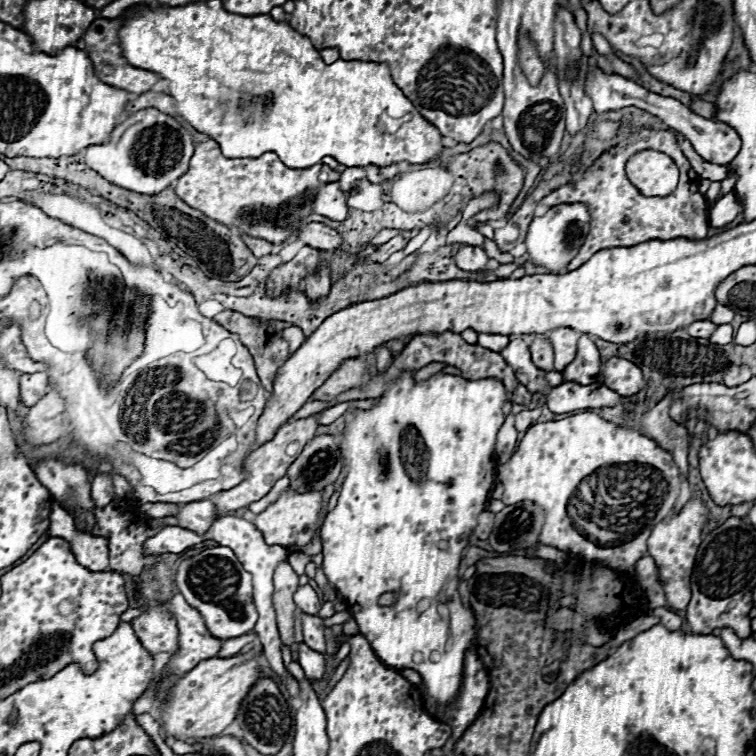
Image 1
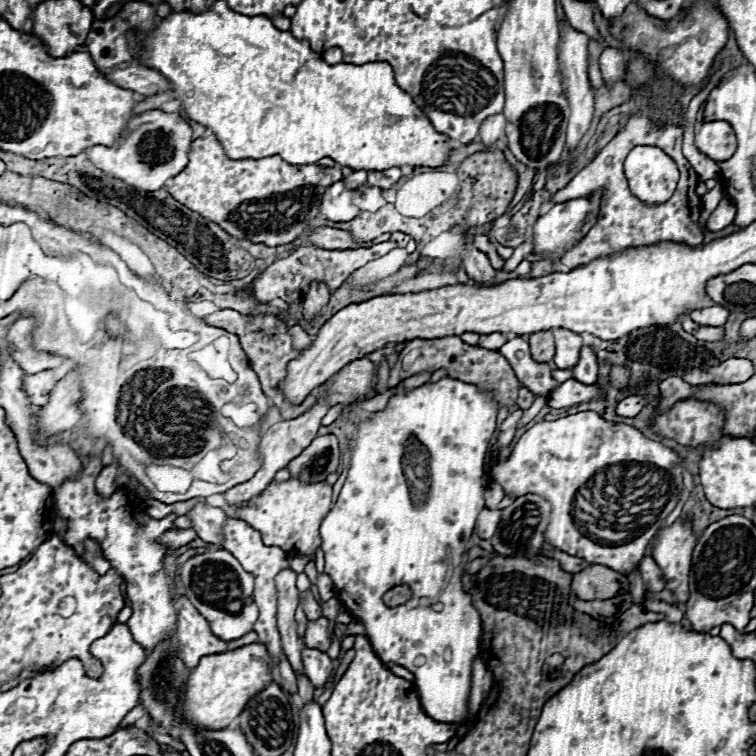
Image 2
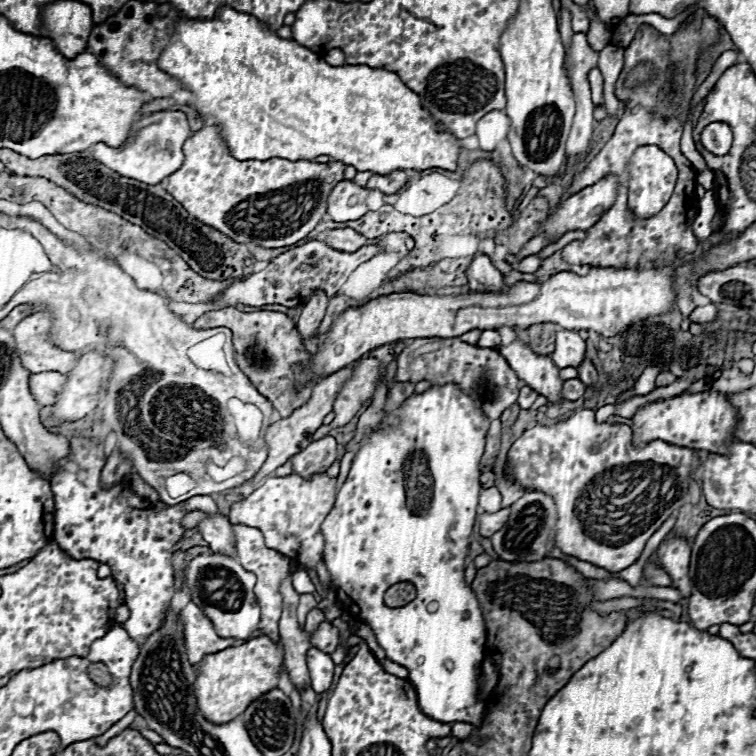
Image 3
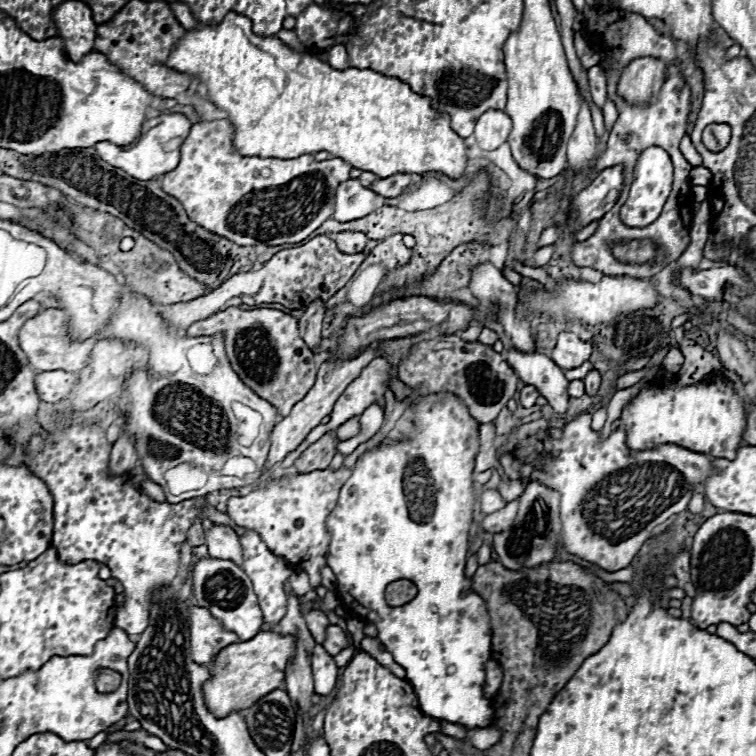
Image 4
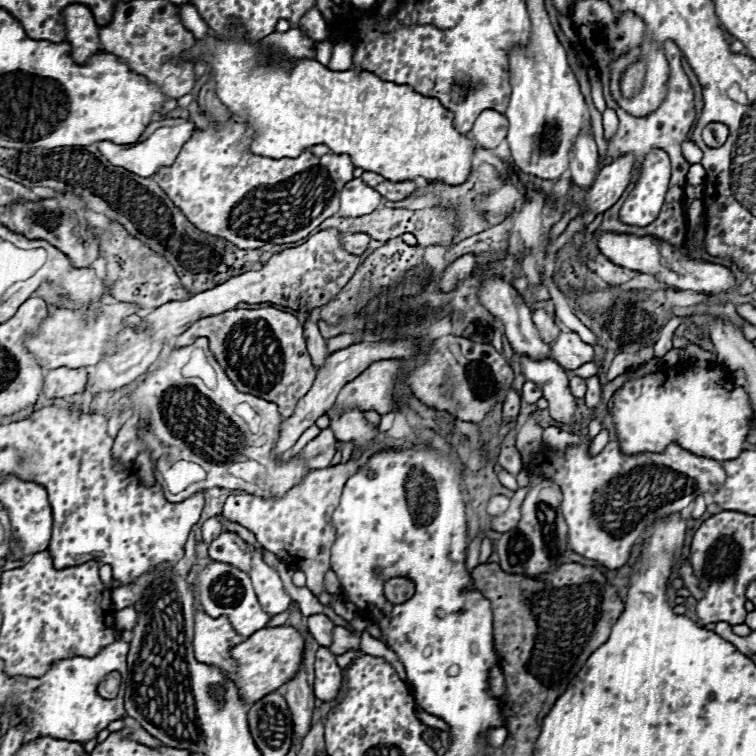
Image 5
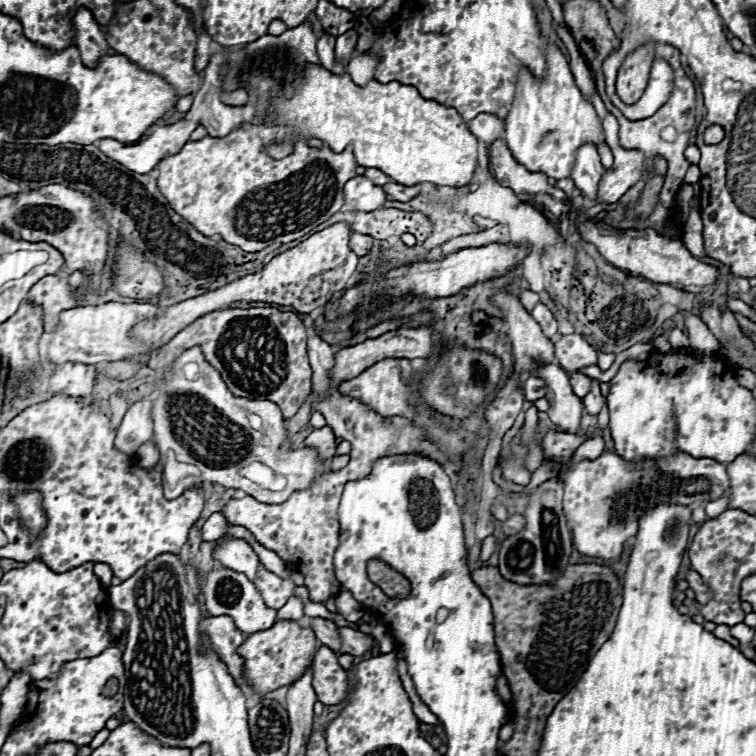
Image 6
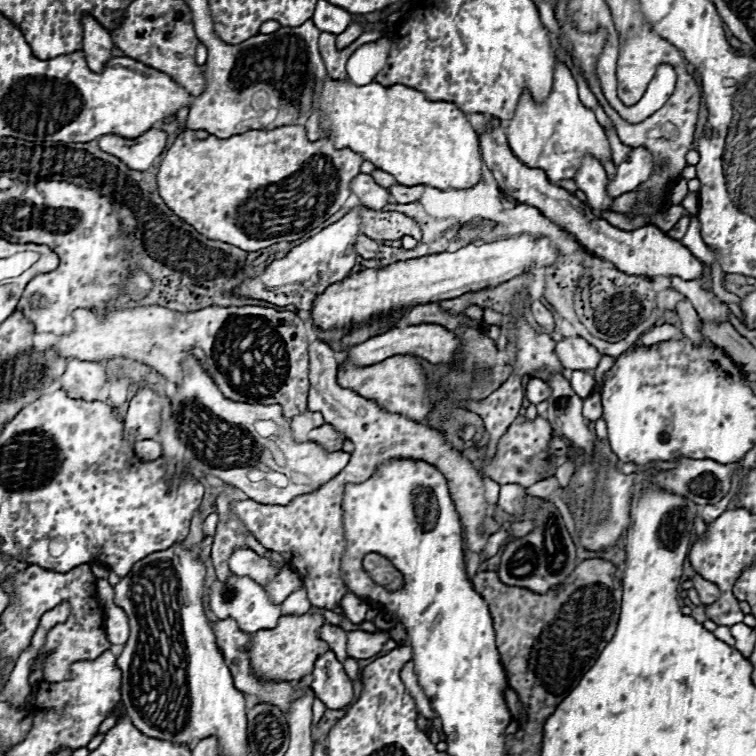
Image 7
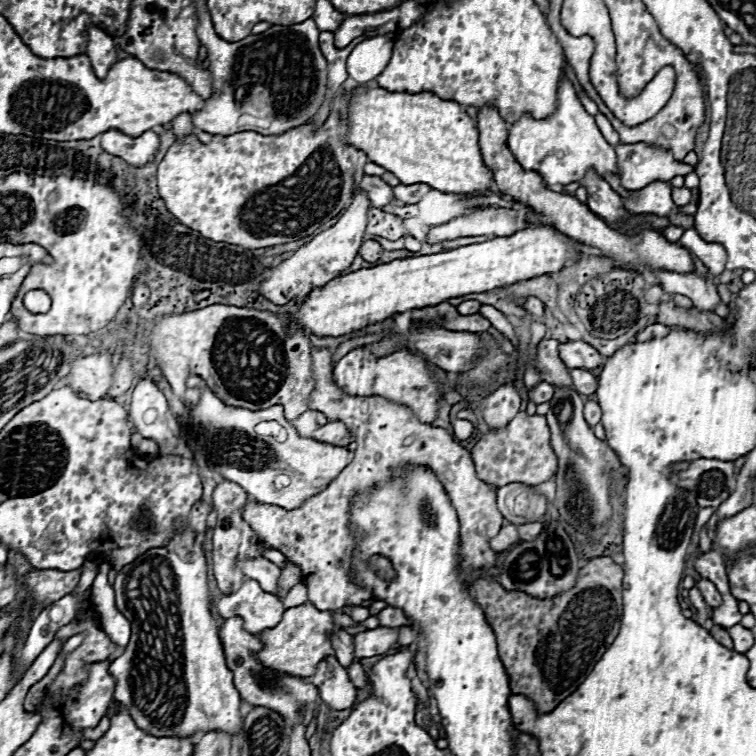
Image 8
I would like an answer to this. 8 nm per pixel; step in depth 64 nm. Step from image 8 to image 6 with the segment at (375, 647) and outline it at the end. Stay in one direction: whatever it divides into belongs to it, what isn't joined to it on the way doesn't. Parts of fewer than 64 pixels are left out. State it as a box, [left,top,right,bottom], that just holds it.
[340,628,376,656]

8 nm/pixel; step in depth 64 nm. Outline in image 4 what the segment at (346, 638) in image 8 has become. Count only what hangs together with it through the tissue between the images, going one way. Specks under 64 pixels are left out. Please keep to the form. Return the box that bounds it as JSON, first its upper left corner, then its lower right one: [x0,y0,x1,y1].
[306,610,330,644]

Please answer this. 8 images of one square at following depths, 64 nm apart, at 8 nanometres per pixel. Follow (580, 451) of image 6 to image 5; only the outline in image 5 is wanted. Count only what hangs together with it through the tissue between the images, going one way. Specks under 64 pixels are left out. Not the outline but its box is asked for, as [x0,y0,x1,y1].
[589,429,609,456]

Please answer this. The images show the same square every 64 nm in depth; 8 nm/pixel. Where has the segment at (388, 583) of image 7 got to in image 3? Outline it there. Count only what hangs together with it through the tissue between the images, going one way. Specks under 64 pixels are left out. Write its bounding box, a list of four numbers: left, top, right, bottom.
[384,582,416,608]

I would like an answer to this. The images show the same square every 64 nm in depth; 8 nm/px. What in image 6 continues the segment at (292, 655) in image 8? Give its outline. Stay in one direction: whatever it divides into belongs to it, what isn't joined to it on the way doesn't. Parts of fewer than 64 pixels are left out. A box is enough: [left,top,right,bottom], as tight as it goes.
[236,620,320,696]

